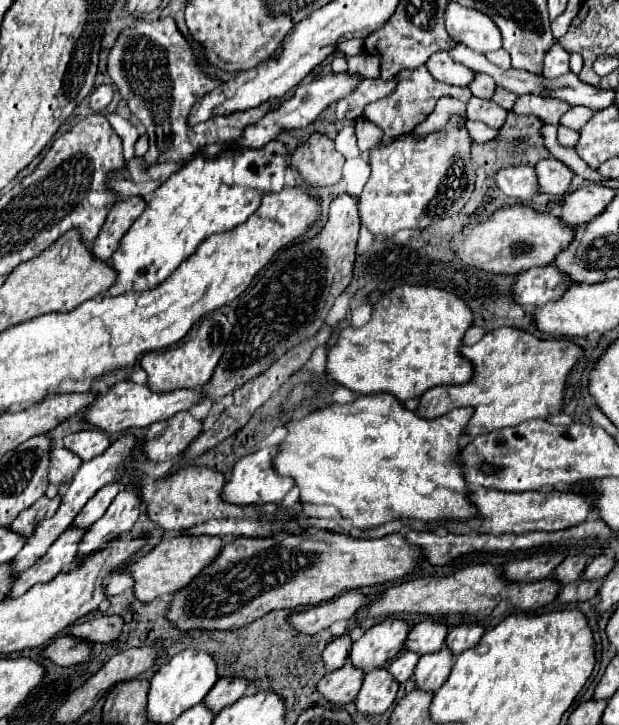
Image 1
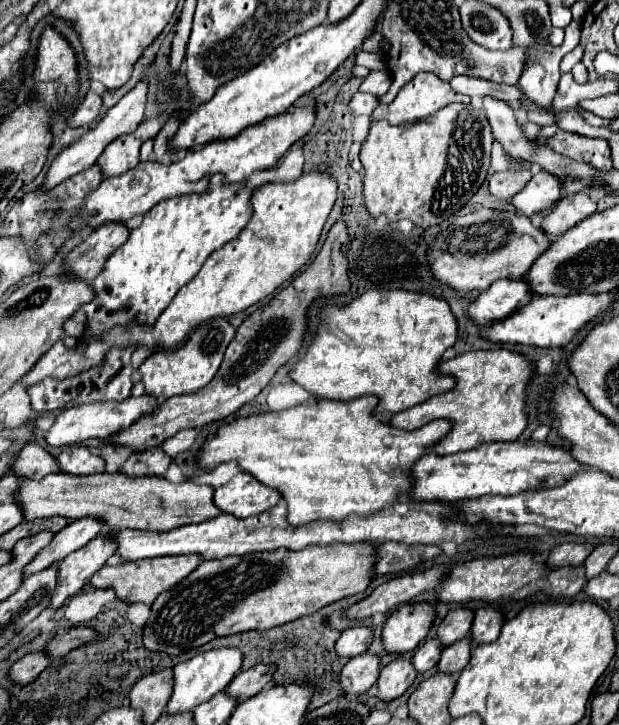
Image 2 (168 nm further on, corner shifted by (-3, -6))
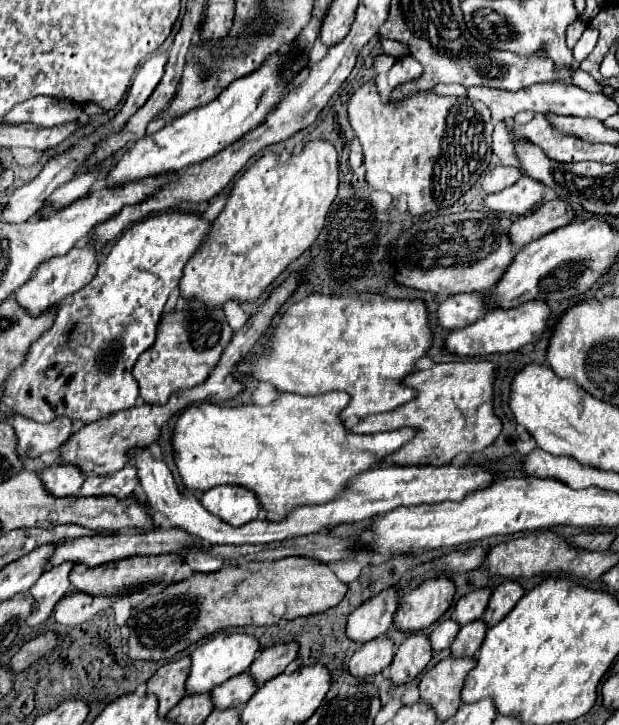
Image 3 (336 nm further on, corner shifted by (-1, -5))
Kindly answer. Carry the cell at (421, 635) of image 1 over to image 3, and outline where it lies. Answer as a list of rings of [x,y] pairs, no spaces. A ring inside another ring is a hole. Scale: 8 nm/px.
[[[477,589],[473,593],[467,593],[465,597],[461,597],[455,607],[453,607],[453,621],[457,625],[467,625],[471,621],[477,621],[481,619],[483,615],[483,609],[487,607],[487,601],[489,601],[489,595],[491,591],[489,589]]]

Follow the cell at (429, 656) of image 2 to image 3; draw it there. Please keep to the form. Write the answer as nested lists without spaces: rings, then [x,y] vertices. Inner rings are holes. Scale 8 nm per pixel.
[[[443,619],[431,633],[429,633],[429,643],[431,643],[431,651],[439,653],[443,649],[447,649],[451,645],[451,641],[455,639],[455,635],[459,633],[459,627],[455,625],[453,619]]]

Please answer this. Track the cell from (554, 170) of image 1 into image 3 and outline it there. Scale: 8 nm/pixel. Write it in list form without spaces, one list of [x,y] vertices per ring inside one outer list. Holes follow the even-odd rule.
[[[525,175],[515,185],[507,187],[499,193],[485,195],[485,205],[491,211],[519,217],[519,215],[525,215],[525,213],[533,211],[535,207],[539,207],[543,201],[543,195],[545,195],[545,185],[541,185],[539,181]]]

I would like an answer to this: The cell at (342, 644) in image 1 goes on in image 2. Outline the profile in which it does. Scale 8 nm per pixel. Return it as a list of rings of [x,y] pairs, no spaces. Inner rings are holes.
[[[359,624],[359,626],[351,626],[351,628],[343,630],[341,638],[335,644],[335,650],[337,650],[339,658],[353,658],[353,656],[367,652],[371,642],[373,642],[373,630]]]

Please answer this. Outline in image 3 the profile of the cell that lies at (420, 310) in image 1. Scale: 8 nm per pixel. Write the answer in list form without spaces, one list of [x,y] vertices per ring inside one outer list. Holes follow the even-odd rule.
[[[311,293],[299,303],[293,303],[281,323],[275,327],[273,341],[263,357],[253,357],[239,365],[241,373],[255,375],[259,381],[275,385],[279,391],[297,395],[321,395],[329,391],[347,391],[351,403],[341,413],[345,425],[355,425],[367,415],[393,411],[399,405],[417,397],[415,389],[403,385],[403,379],[415,369],[415,363],[431,349],[433,331],[429,325],[427,305],[419,299],[385,299],[379,293],[359,293],[353,297]]]

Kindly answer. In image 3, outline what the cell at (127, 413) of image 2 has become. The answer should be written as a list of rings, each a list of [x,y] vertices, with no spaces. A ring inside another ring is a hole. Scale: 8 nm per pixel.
[[[17,417],[13,421],[13,429],[17,433],[21,457],[40,455],[45,466],[51,467],[59,462],[59,456],[53,456],[57,455],[53,451],[57,451],[73,435],[73,421],[69,417],[55,417],[49,423],[37,423],[27,417]]]

